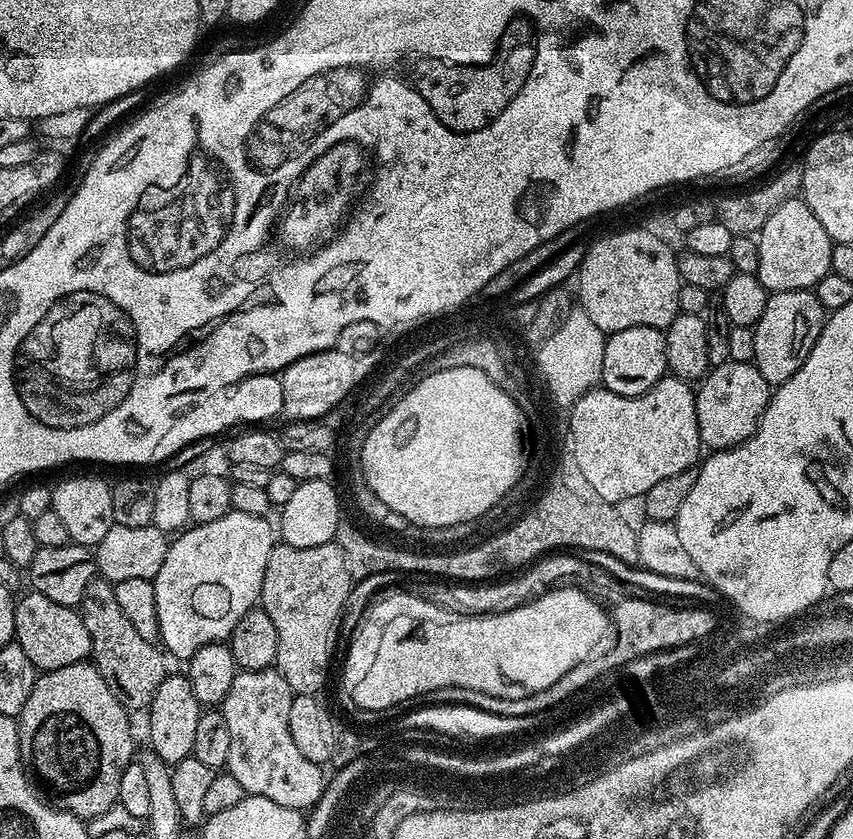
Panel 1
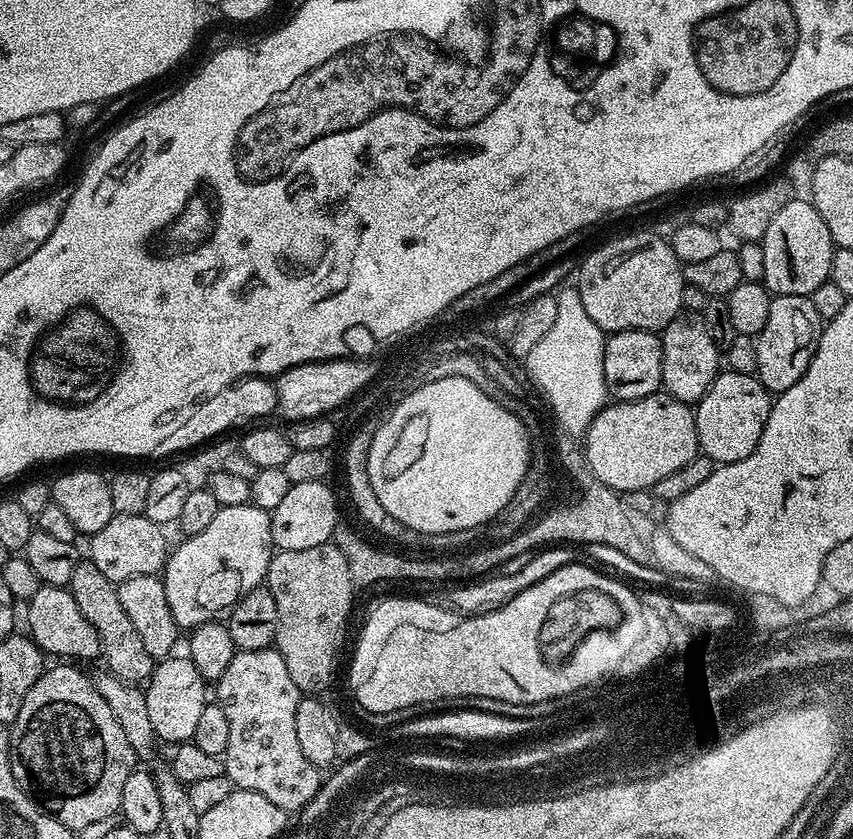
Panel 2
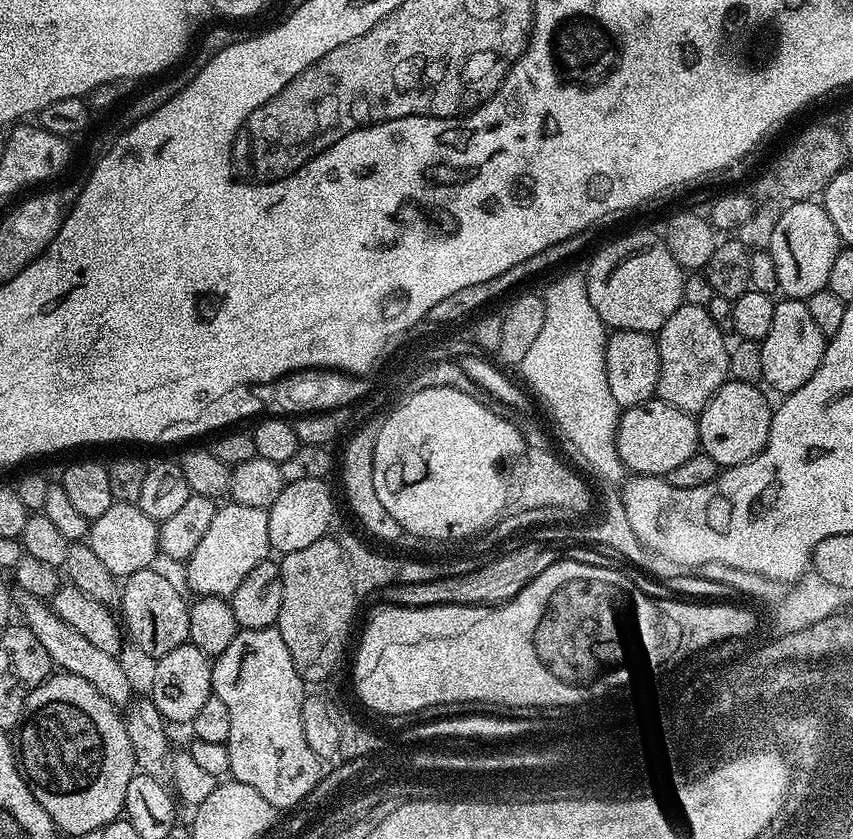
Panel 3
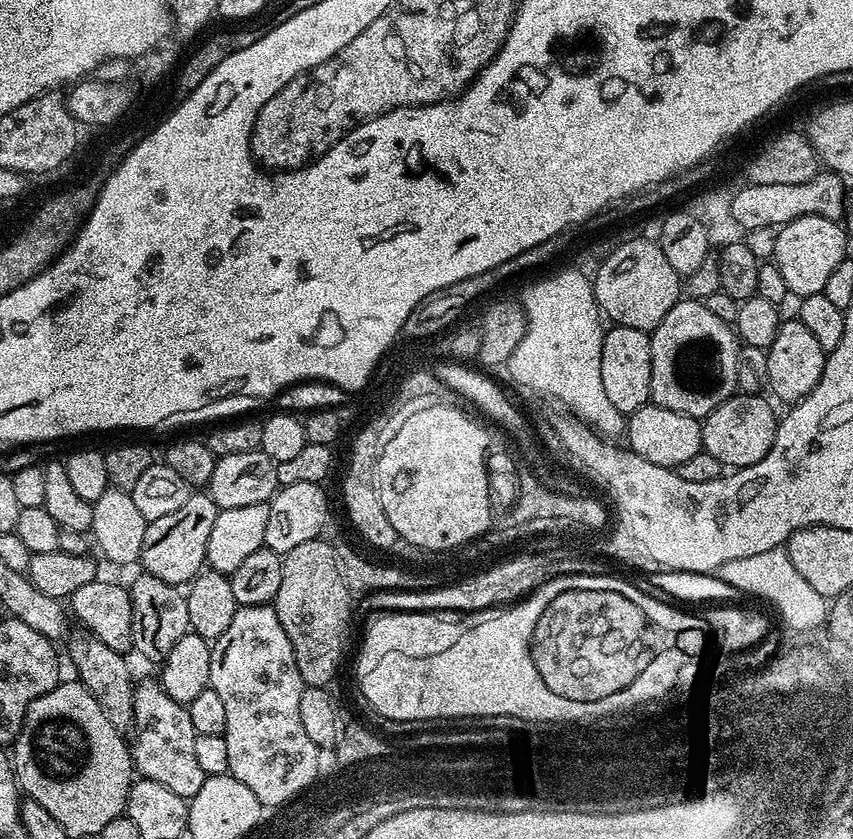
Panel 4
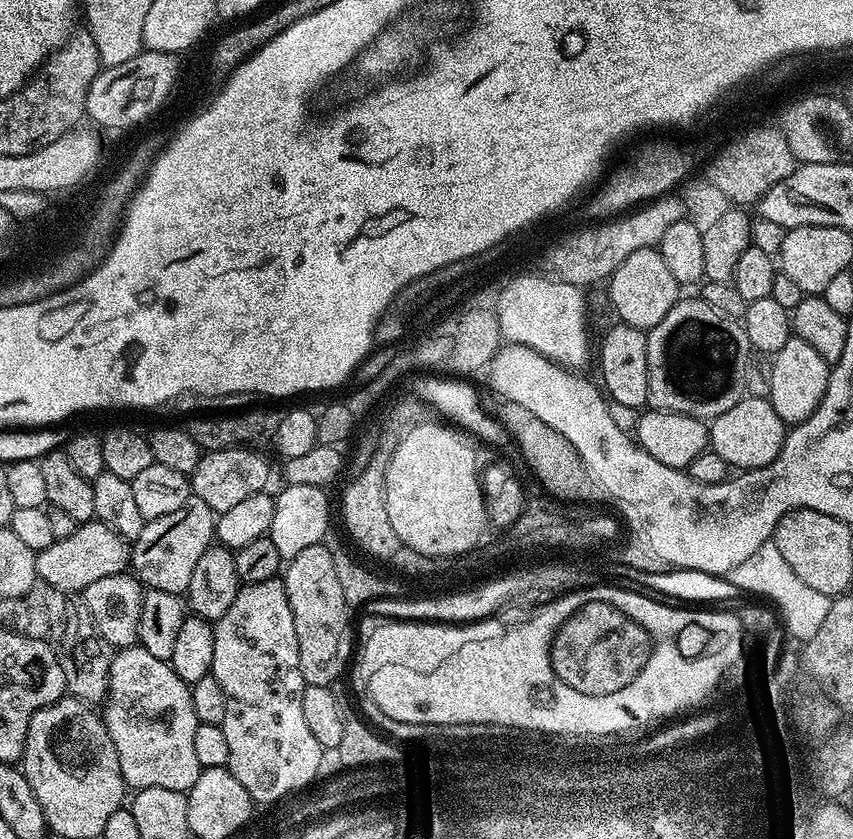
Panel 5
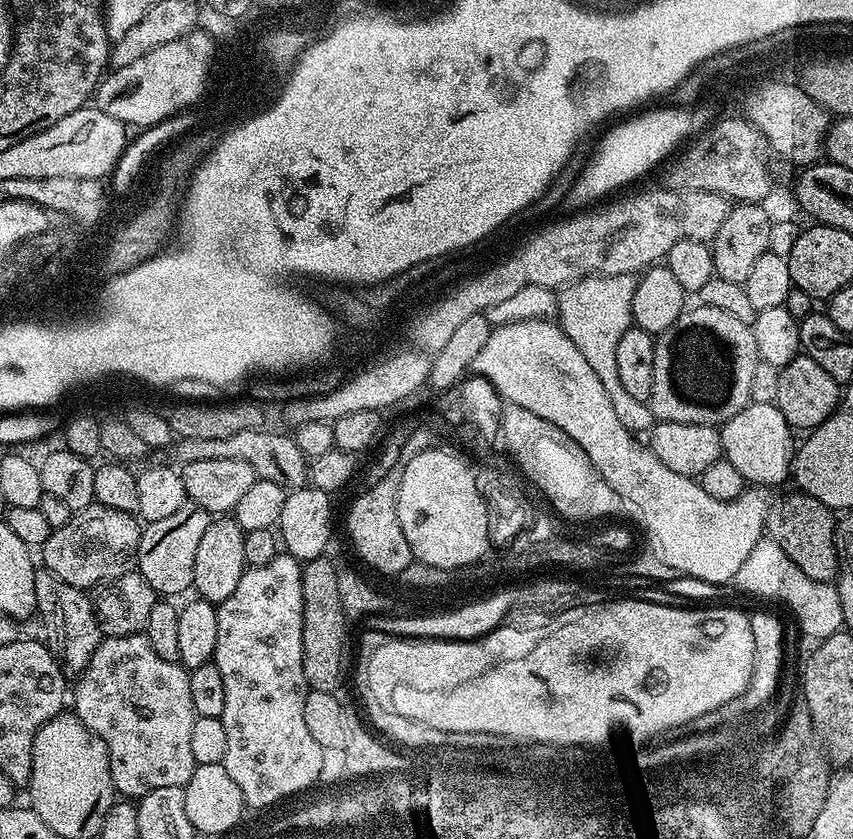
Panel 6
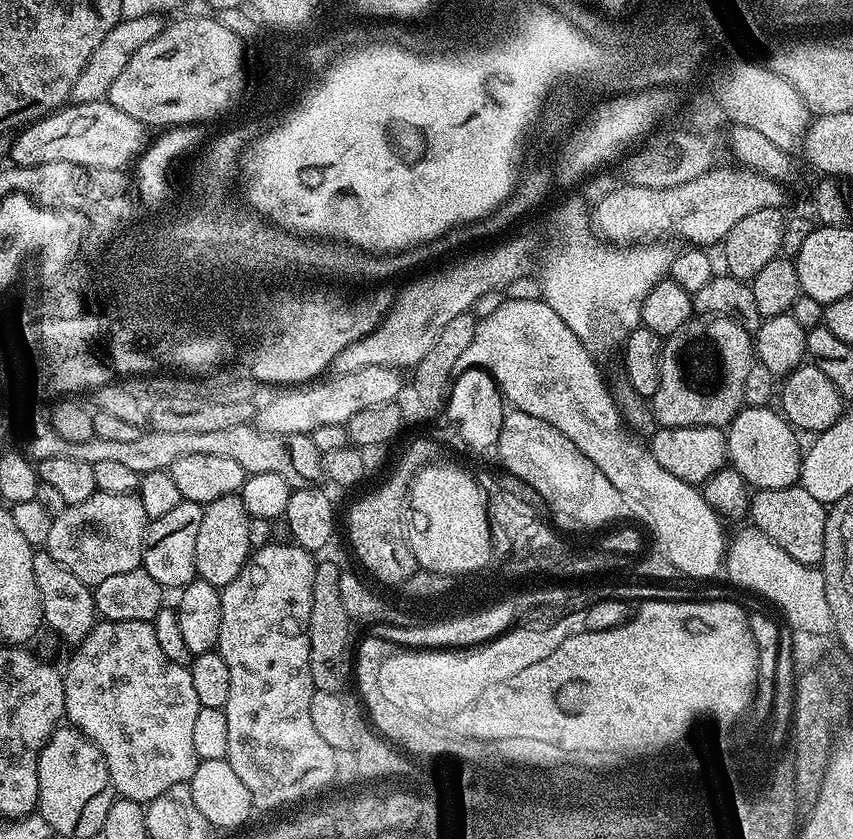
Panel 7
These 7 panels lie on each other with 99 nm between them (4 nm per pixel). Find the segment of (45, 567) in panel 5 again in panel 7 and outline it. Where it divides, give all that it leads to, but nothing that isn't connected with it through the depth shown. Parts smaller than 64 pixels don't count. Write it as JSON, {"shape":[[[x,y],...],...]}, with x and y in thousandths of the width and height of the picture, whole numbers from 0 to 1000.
{"shape":[[[114,585],[101,598],[81,601],[64,611],[59,627],[54,657],[59,665],[73,670],[82,684],[111,698],[134,684],[165,676],[169,665],[169,634],[176,621],[159,586],[129,589]]]}

